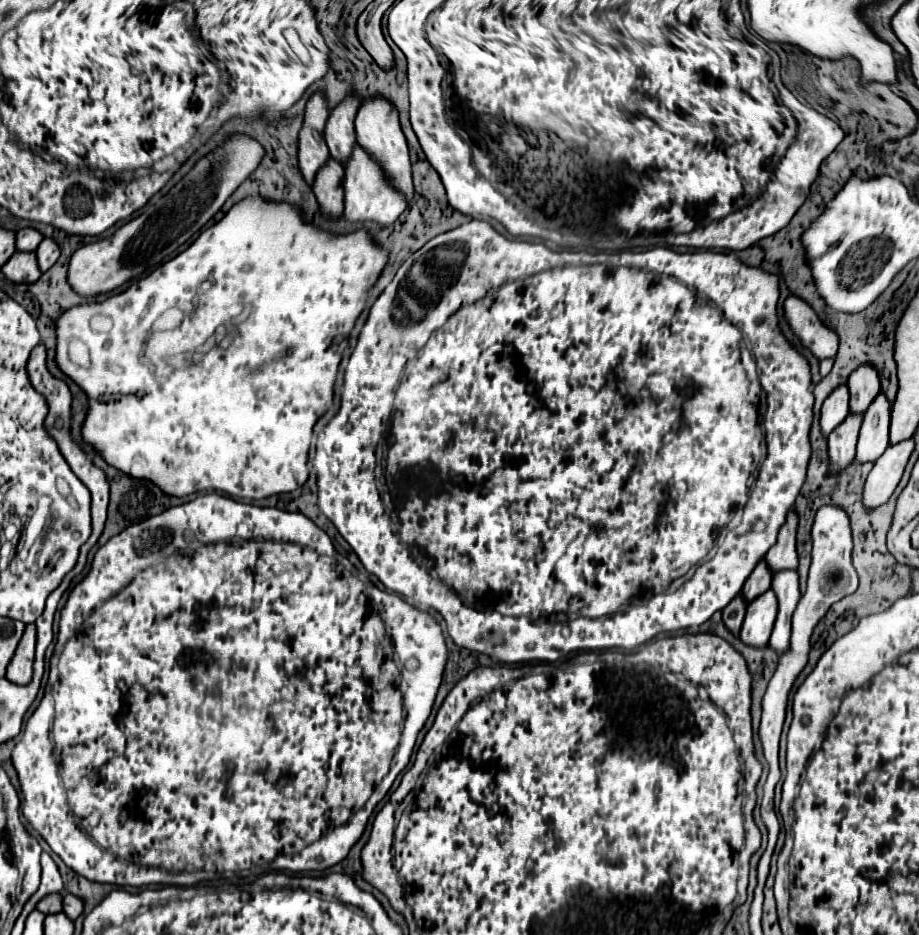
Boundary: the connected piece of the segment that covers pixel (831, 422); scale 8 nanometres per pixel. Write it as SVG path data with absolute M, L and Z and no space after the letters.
M842 384L838 388L832 390L832 394L824 400L822 404L822 416L820 416L820 426L822 426L822 432L828 436L850 412L848 408L848 386Z

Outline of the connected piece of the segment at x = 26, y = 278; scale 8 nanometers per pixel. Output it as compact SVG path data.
M16 252L2 266L2 272L8 280L26 282L26 284L32 284L42 276L42 272L38 268L38 262L36 262L36 252Z

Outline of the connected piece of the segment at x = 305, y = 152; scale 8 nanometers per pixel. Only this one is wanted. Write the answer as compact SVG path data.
M314 92L304 108L304 124L300 130L300 170L306 182L312 184L320 166L330 158L328 146L324 142L324 124L328 118L328 102L322 92Z

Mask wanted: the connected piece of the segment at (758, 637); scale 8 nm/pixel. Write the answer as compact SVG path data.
M768 590L766 594L760 594L748 604L746 618L740 630L740 638L744 644L750 644L750 646L768 644L768 638L776 620L776 608L778 608L778 602L772 590Z

